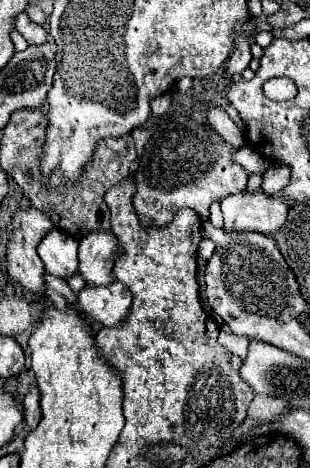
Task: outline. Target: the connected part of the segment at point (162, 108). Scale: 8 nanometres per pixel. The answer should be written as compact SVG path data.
M163 94L161 98L153 98L151 102L151 110L153 110L153 116L163 116L167 114L171 108L171 94Z

